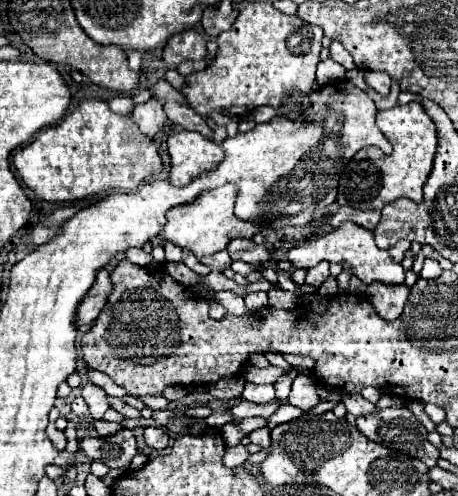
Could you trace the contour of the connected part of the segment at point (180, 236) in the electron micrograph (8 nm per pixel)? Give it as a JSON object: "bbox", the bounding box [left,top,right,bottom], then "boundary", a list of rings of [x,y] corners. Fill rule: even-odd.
{"bbox":[160,184,258,260],"boundary":[[[224,184],[220,188],[200,194],[200,198],[196,198],[196,202],[190,202],[188,206],[176,206],[168,210],[160,238],[180,246],[182,250],[192,252],[198,260],[202,256],[210,256],[218,250],[224,250],[228,242],[234,238],[252,238],[258,232],[258,226],[234,218],[234,200],[236,200],[236,186]]]}

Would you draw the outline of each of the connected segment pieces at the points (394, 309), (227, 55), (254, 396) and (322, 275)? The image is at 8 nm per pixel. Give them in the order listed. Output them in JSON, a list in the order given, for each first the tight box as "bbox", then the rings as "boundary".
[{"bbox":[368,282,408,320],"boundary":[[[372,282],[368,286],[368,300],[376,306],[378,314],[384,320],[396,320],[402,314],[402,308],[408,298],[408,286],[386,286],[382,282]]]},{"bbox":[180,2,322,120],"boundary":[[[240,2],[238,18],[216,42],[220,50],[214,62],[202,72],[188,74],[180,88],[196,114],[210,116],[214,110],[222,110],[230,116],[246,116],[264,104],[288,120],[296,120],[306,112],[322,50],[320,26],[310,26],[298,16],[282,14],[268,2]]]},{"bbox":[242,382,276,404],"boundary":[[[246,382],[242,398],[248,400],[248,402],[254,402],[254,404],[274,402],[276,400],[276,388],[274,388],[274,384],[262,384],[262,386],[258,386],[258,384]]]},{"bbox":[306,262,330,286],"boundary":[[[320,262],[316,268],[310,268],[306,274],[306,284],[308,286],[320,286],[330,276],[328,266],[330,266],[328,262]]]}]

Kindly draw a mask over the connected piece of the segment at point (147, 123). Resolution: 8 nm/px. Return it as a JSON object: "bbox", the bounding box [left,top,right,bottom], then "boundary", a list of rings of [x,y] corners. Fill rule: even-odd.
{"bbox":[130,98,168,138],"boundary":[[[150,98],[144,104],[136,104],[130,118],[140,126],[142,134],[146,134],[148,138],[154,138],[168,122],[168,118],[160,106],[160,100],[154,100],[154,98]]]}

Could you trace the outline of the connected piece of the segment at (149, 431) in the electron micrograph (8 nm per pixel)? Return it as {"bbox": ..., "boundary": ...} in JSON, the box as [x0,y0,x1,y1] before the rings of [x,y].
{"bbox":[144,426,168,450],"boundary":[[[148,426],[144,430],[144,440],[154,450],[164,450],[168,446],[168,434],[162,428],[156,428],[156,426]]]}

